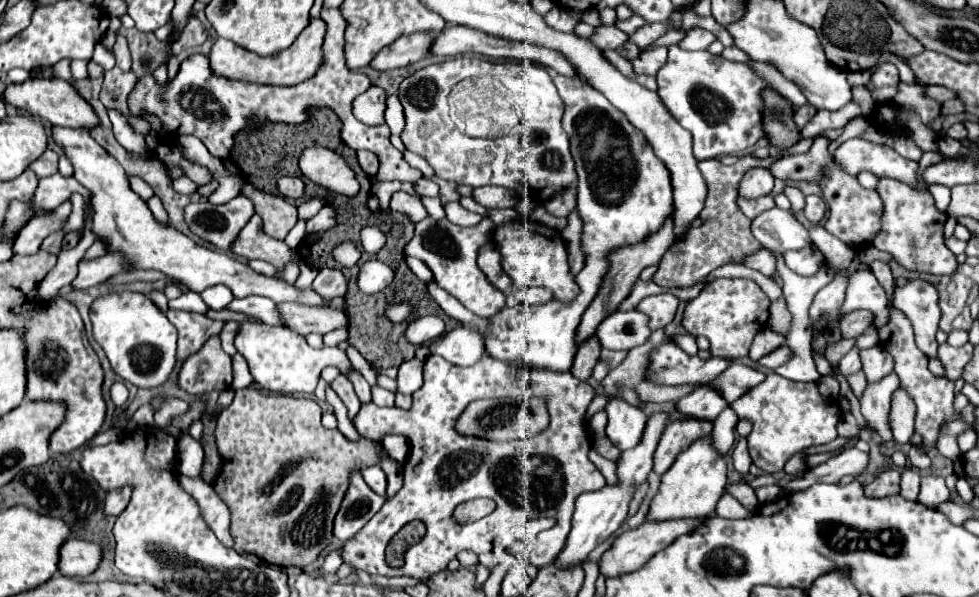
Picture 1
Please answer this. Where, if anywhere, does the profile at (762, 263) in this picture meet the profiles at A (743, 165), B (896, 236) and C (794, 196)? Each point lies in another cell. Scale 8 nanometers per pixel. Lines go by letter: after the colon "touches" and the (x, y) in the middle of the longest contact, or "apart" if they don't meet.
A: touches (751, 254)
B: apart
C: apart

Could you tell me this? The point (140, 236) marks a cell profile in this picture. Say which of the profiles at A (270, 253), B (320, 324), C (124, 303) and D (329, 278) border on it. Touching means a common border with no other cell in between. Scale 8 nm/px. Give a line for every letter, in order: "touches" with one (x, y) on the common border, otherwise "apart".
A: touches (238, 257)
B: touches (302, 303)
C: apart
D: touches (319, 295)

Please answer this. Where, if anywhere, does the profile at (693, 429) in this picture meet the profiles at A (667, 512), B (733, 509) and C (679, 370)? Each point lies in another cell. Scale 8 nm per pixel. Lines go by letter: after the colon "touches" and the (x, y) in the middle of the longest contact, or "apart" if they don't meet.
A: touches (683, 451)
B: apart
C: apart

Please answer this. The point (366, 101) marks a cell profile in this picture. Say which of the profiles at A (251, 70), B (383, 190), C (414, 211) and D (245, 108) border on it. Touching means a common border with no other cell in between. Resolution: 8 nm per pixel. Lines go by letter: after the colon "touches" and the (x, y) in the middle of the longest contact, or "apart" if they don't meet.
A: apart
B: apart
C: apart
D: touches (356, 117)

